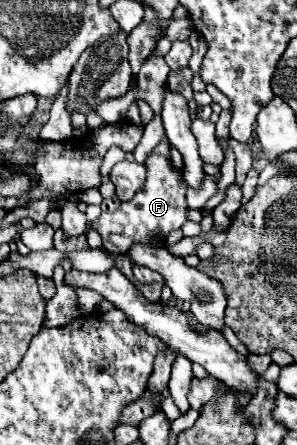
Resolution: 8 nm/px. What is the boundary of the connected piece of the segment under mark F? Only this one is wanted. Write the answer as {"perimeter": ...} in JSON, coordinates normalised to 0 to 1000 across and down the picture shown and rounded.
{"perimeter":[[[549,312],[529,321],[529,330],[502,344],[488,362],[495,407],[481,425],[468,425],[441,452],[407,456],[394,474],[340,479],[340,488],[313,501],[313,515],[340,528],[360,564],[421,569],[448,546],[502,546],[508,524],[542,519],[549,528],[562,528],[582,515],[609,515],[609,506],[630,497],[630,456],[623,456],[630,416],[616,407],[609,384],[589,380],[569,357],[576,357],[576,321]]]}

